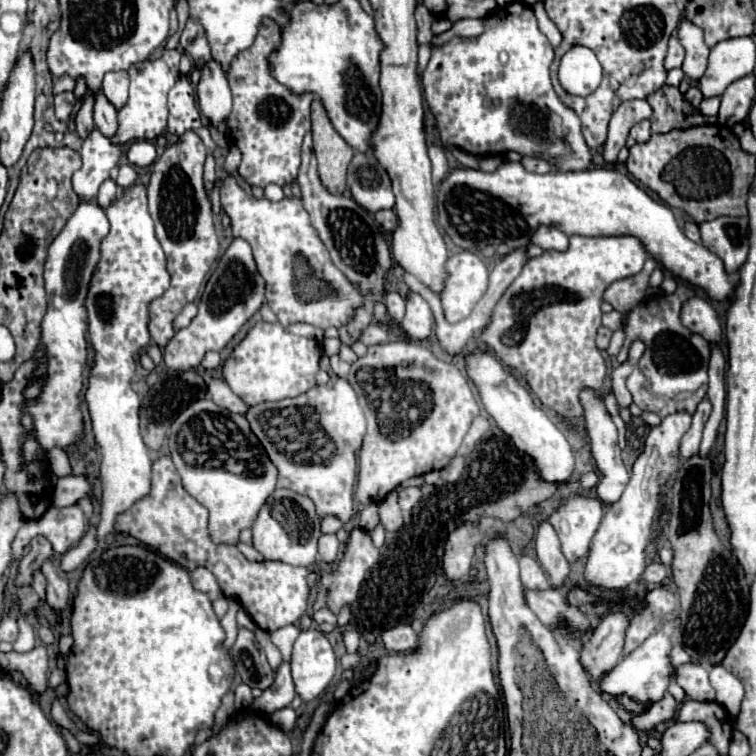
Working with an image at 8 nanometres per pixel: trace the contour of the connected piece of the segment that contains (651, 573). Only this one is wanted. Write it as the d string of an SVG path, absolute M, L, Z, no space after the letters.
M651 563L647 569L645 569L645 573L643 573L643 579L647 581L647 583L653 583L653 585L661 585L663 581L665 581L665 577L667 577L667 571L665 571L665 567L661 565L661 563Z

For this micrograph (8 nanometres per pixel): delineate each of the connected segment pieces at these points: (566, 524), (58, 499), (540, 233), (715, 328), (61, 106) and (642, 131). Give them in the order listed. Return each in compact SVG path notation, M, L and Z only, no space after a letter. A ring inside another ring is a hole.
M571 495L551 517L549 523L561 541L561 551L569 563L579 561L587 551L603 519L603 503L599 499Z
M61 477L57 481L55 487L55 495L53 495L53 505L55 507L69 507L69 505L77 505L81 499L85 499L89 495L89 483L85 481L85 477Z
M541 225L537 229L537 233L531 237L531 243L539 245L545 251L567 251L569 237L563 231L559 231L557 227Z
M691 297L689 301L685 301L681 311L681 321L689 331L703 335L703 339L707 339L711 345L721 343L719 317L707 299Z
M71 91L55 95L55 115L59 121L67 121L75 105L75 95Z
M641 121L641 123L635 123L631 127L631 137L637 141L637 143L645 143L649 137L651 137L651 129L649 129L649 121Z

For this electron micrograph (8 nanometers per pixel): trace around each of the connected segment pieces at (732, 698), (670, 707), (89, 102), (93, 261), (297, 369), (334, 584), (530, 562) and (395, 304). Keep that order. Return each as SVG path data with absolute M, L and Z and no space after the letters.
M715 665L711 669L711 685L717 693L715 701L731 715L731 719L735 719L739 713L743 693L745 693L741 681L731 671L727 671L723 665Z
M667 691L667 695L653 703L645 713L641 713L637 719L633 719L633 725L639 729L639 731L649 731L661 723L667 723L671 719L675 719L677 715L677 701L673 699L673 695Z
M93 91L85 93L83 105L75 117L75 123L77 123L77 133L81 139L85 139L95 129L95 123L93 123Z
M87 201L87 203L79 203L79 207L75 209L75 215L71 215L71 219L67 219L63 231L57 235L57 239L51 243L49 247L49 255L47 255L47 263L45 263L45 289L47 289L47 299L49 299L49 307L47 307L47 315L43 319L41 325L41 343L47 347L47 357L49 357L49 369L47 369L47 383L43 387L43 393L37 401L31 401L25 405L25 411L33 417L35 423L35 437L39 439L43 449L53 449L53 447L67 447L71 443L75 443L75 439L83 433L83 425L81 425L81 411L79 411L79 391L83 387L83 365L85 365L85 357L87 357L87 313L85 313L85 297L87 297L87 289L89 289L89 281L91 275L97 267L99 261L99 243L101 239L109 233L109 219L105 215L105 211L99 207L97 201Z
M255 323L233 353L223 363L223 377L229 387L249 405L265 401L279 401L285 397L297 397L315 385L315 373L319 371L321 349L311 337L299 337L287 333L281 323Z
M359 527L351 531L345 547L347 547L347 549L345 549L341 561L335 565L335 569L329 571L329 573L325 573L325 575L321 575L321 579L319 579L317 599L315 599L315 603L313 603L313 609L315 609L315 611L327 607L327 609L333 611L335 615L339 615L339 611L341 611L343 607L349 607L349 605L357 599L359 589L361 589L361 583L363 583L367 571L375 567L375 563L379 561L379 549L373 545L371 535L369 535L367 531L363 531L363 529L359 529Z
M523 555L519 559L519 567L521 567L521 583L527 589L547 589L549 587L547 575L545 575L543 567L537 563L537 559Z
M389 291L389 293L385 295L385 305L387 305L389 313L391 313L397 321L403 319L403 315L405 315L405 297L401 297L397 291Z

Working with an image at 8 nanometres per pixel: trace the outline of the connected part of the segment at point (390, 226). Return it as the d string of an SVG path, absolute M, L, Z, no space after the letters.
M381 209L375 213L375 219L379 221L379 225L385 229L385 231L393 231L397 227L397 215L393 209Z

